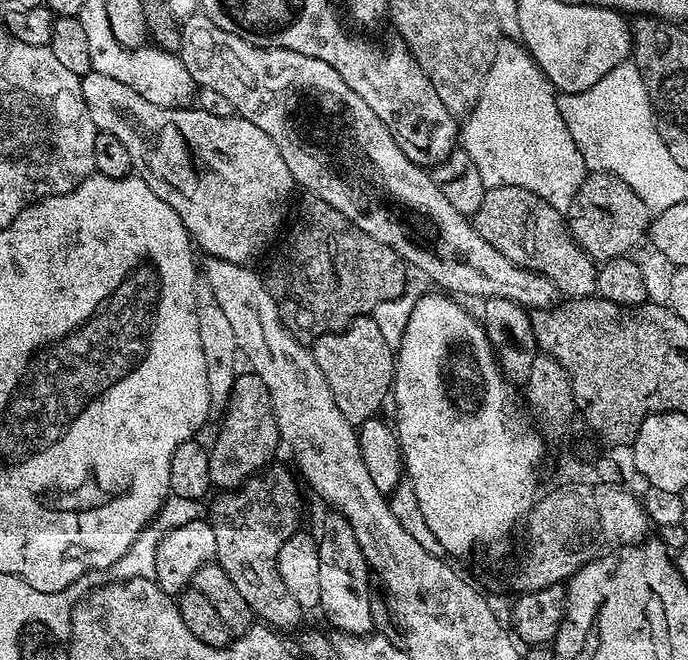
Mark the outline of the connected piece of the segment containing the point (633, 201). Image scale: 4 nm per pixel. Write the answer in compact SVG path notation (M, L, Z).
M589 171L585 175L575 207L580 208L580 220L584 224L571 225L572 235L593 261L605 262L616 257L627 257L631 248L645 239L650 227L650 209L638 194L622 178L609 172Z

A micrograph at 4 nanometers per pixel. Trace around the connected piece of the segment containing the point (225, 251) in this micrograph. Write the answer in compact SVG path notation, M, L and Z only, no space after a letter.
M95 71L87 72L81 79L80 85L82 86L82 98L86 98L86 110L90 110L90 118L94 118L96 131L114 134L114 138L118 138L126 145L126 150L132 159L135 175L139 176L141 180L150 181L152 189L158 194L158 198L162 198L162 202L166 202L179 214L195 245L199 249L201 247L208 256L217 256L226 262L248 266L253 263L251 260L255 256L262 255L271 246L272 239L276 235L278 235L277 237L281 235L282 229L290 216L290 208L288 212L288 199L292 196L294 181L290 174L290 166L286 166L286 162L282 158L278 146L274 146L270 134L265 134L263 130L258 130L258 126L254 126L254 122L243 120L243 118L237 115L218 118L218 114L206 114L198 106L163 108L162 106L154 105L153 102L148 102L146 98L142 98L141 94L126 86L125 83L118 82L115 78Z

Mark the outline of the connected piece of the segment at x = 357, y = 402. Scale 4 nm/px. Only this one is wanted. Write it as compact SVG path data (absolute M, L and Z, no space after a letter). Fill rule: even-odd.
M361 318L342 332L328 332L311 341L312 357L318 362L318 370L326 374L334 402L342 410L342 418L359 426L373 419L376 412L387 401L394 379L394 348L387 345L378 330L378 322L372 318Z

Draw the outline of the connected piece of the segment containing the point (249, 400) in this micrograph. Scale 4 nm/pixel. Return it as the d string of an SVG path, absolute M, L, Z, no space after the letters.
M251 370L241 371L228 395L222 419L224 421L216 436L216 445L211 445L208 453L210 482L216 490L235 490L255 476L261 468L273 463L275 456L272 455L275 454L276 447L281 447L282 444L266 382L262 382L262 378L258 378Z

